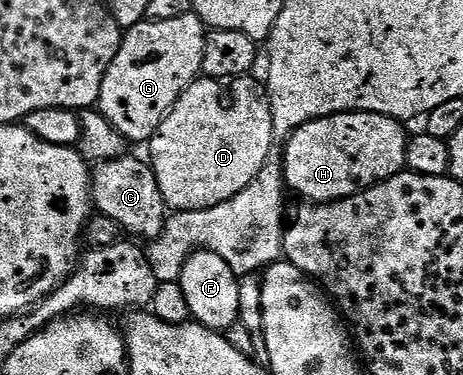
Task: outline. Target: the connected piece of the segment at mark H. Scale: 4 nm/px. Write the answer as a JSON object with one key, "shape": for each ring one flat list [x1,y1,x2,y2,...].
{"shape":[[336,113,309,121,283,145,285,183,309,203,341,201,386,181,406,168,406,126,378,113]]}

